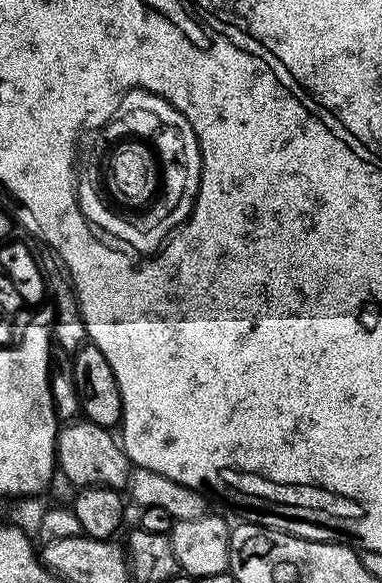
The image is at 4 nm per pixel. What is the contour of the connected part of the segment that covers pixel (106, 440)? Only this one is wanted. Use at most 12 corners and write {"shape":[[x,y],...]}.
{"shape":[[89,421],[58,433],[56,467],[74,489],[130,482],[132,464]]}

